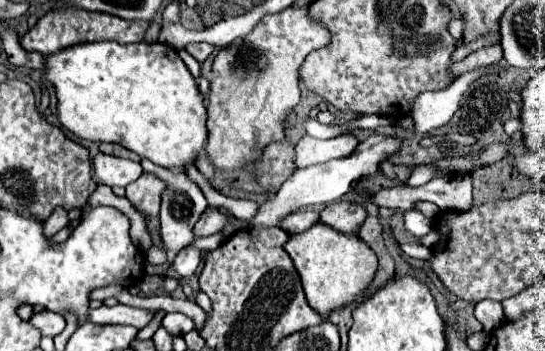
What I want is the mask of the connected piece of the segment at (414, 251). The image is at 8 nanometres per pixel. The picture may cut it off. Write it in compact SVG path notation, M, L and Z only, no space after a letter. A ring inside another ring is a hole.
M404 244L401 249L405 255L412 258L428 260L432 256L432 249L421 244Z

